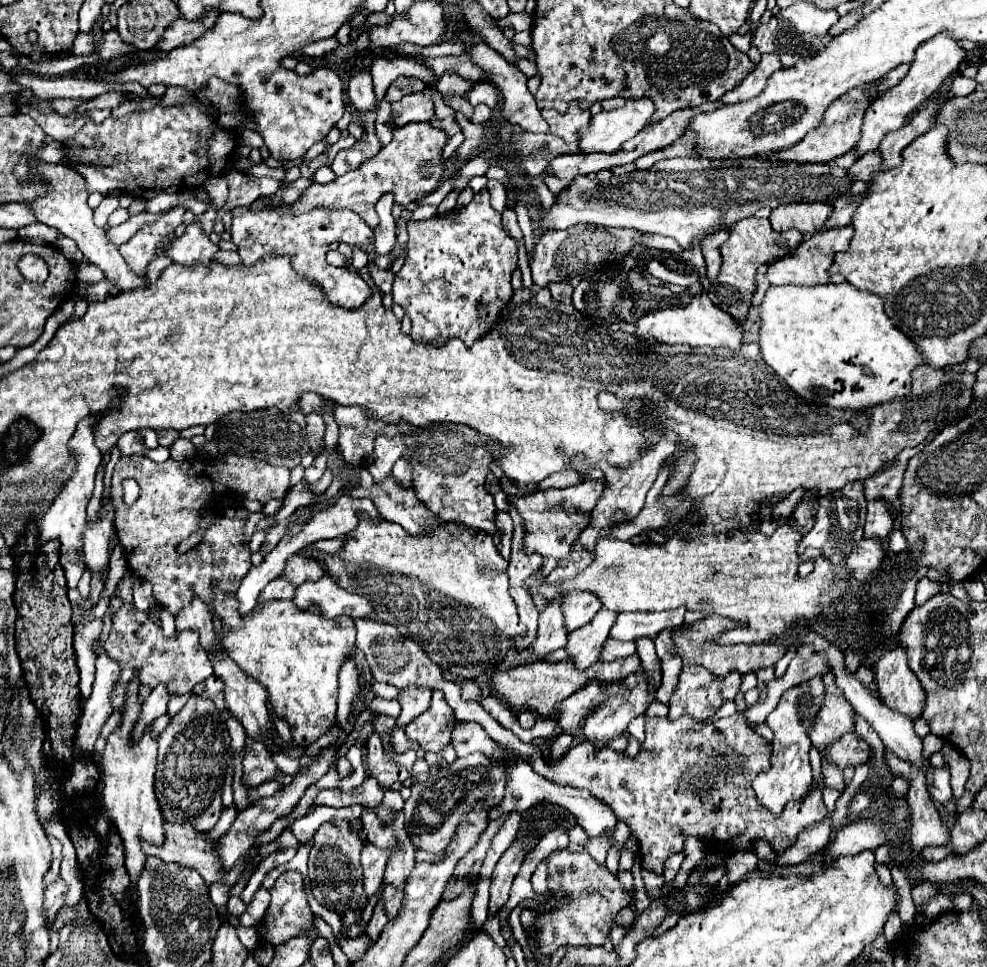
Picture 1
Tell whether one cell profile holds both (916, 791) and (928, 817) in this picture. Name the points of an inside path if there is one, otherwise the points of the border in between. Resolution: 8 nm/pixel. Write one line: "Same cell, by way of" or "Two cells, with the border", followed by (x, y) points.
Same cell, by way of (919, 803)

